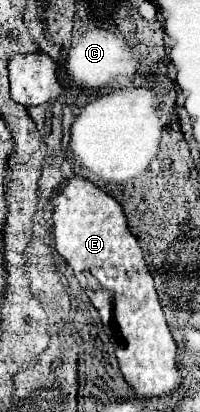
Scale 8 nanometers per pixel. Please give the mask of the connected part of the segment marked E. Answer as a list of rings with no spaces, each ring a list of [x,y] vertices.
[[[71,178],[53,196],[55,248],[73,268],[81,288],[99,310],[105,332],[115,344],[115,354],[125,380],[141,396],[167,394],[177,380],[177,346],[167,328],[153,276],[143,260],[137,238],[127,228],[127,218],[117,200],[89,180]]]

